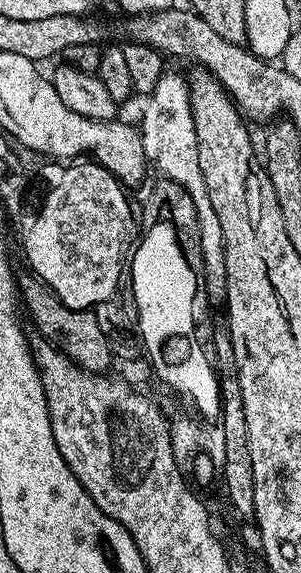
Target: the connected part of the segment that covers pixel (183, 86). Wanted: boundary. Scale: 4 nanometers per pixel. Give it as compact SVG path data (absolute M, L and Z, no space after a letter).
M170 72L163 73L146 102L149 103L139 121L146 163L151 164L152 169L154 166L158 175L178 182L191 196L199 216L208 215L211 211L211 196L207 196L207 184L203 184L203 172L199 168L199 148L195 140L195 124L186 79Z

